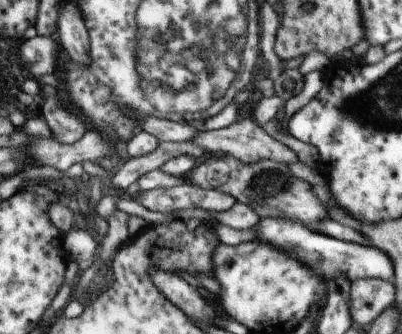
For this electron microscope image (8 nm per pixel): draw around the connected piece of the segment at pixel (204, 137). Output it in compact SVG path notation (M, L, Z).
M252 119L235 121L229 126L218 130L206 130L204 128L198 131L198 135L194 139L190 139L190 141L194 145L202 147L210 155L230 155L230 157L234 157L234 159L238 159L242 163L256 163L262 159L270 159L270 161L276 161L276 163L290 165L290 163L298 161L296 152L274 139L274 137L271 137L267 128L261 128Z

